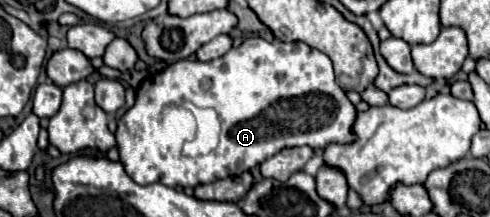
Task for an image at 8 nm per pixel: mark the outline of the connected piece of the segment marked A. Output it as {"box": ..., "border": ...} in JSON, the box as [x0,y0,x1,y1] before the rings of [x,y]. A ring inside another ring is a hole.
{"box":[114,36,356,188],"border":[[[256,36],[244,40],[238,48],[232,48],[222,58],[210,62],[178,60],[166,70],[146,78],[136,92],[134,106],[120,116],[114,136],[118,142],[120,162],[136,184],[162,182],[170,188],[194,188],[198,184],[210,184],[248,172],[282,148],[304,144],[324,148],[332,142],[348,144],[354,140],[350,132],[354,118],[356,110],[346,98],[344,90],[336,84],[332,60],[324,52],[310,48],[304,42],[266,42],[264,38]],[[308,94],[324,94],[332,100],[304,100],[302,132],[302,100],[296,98],[304,98]]]}

